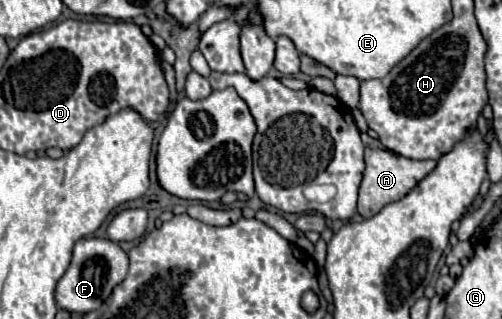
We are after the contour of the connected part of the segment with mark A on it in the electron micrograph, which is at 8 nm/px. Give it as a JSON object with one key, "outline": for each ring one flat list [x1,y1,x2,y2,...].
{"outline":[[361,132,361,140,365,144,365,172,363,172,363,182,359,186,359,202,357,202,357,212,363,218,375,216,383,206,401,200,405,194,409,194,433,168,435,160,411,160,405,156,399,156,391,150,387,150,377,138,371,138,367,132]]}

